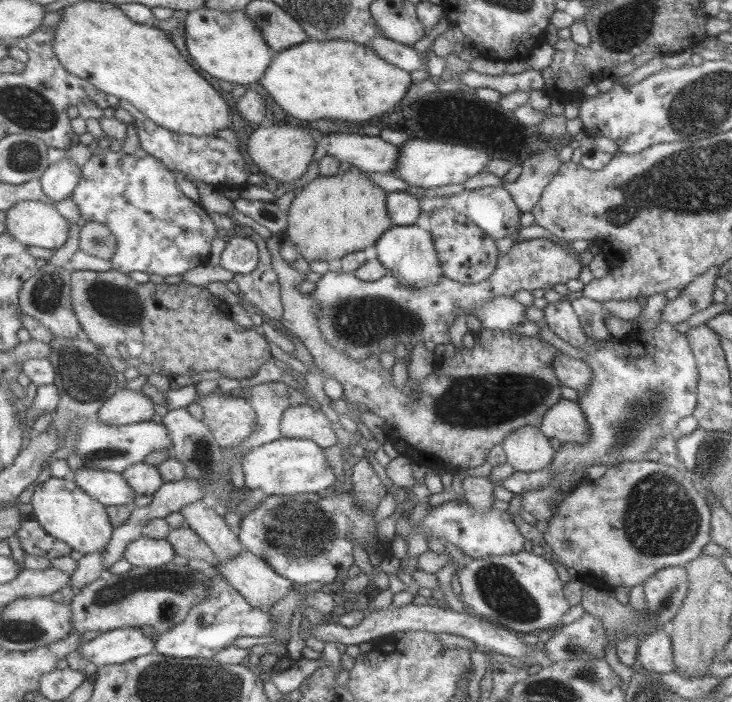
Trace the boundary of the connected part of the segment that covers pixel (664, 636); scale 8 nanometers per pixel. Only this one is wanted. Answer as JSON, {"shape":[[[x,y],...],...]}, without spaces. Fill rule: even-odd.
{"shape":[[[657,629],[648,634],[647,638],[638,642],[636,664],[658,673],[675,670],[672,661],[672,644],[669,632]]]}

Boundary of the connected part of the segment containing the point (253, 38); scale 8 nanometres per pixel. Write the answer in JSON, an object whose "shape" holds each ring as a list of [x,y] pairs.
{"shape":[[[203,7],[188,14],[189,18],[184,22],[185,43],[188,53],[201,70],[223,84],[259,84],[277,53],[245,10],[228,13]]]}

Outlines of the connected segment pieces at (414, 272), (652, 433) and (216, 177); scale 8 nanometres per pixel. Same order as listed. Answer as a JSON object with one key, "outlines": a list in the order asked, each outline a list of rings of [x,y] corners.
{"outlines":[[[[392,224],[377,241],[374,242],[377,261],[383,264],[389,275],[395,276],[403,286],[417,289],[435,285],[441,279],[442,272],[434,250],[434,242],[429,231],[417,225],[399,226]]],[[[569,298],[559,301],[557,303],[547,304],[547,306],[545,306],[545,308],[543,308],[542,310],[543,321],[545,321],[545,324],[547,324],[547,328],[549,328],[549,330],[551,330],[551,332],[553,332],[555,336],[559,337],[562,341],[565,341],[569,346],[577,348],[577,350],[583,350],[583,352],[585,352],[585,356],[583,356],[582,361],[589,367],[589,370],[591,371],[591,376],[589,379],[589,382],[591,384],[589,384],[589,386],[587,386],[587,388],[585,388],[583,392],[579,392],[579,390],[576,391],[579,395],[579,400],[577,400],[576,404],[579,405],[579,409],[581,409],[586,425],[588,426],[588,437],[581,443],[561,443],[560,448],[555,451],[555,454],[553,455],[552,461],[550,462],[549,466],[546,467],[546,470],[548,470],[548,472],[552,474],[550,481],[543,487],[528,490],[521,494],[521,510],[526,510],[527,512],[529,512],[529,514],[531,514],[531,516],[534,516],[537,521],[546,520],[548,522],[556,512],[556,509],[558,511],[558,506],[556,507],[556,502],[561,501],[566,495],[562,492],[559,492],[560,488],[562,488],[562,486],[566,486],[566,484],[569,485],[569,488],[572,488],[571,486],[573,486],[572,482],[574,472],[581,470],[581,472],[583,473],[581,478],[583,478],[587,476],[585,474],[585,468],[587,468],[587,466],[589,466],[590,464],[604,464],[607,467],[610,467],[614,464],[619,464],[620,462],[640,460],[641,458],[645,457],[646,452],[649,452],[649,450],[654,448],[652,444],[654,444],[654,440],[656,440],[656,438],[664,436],[664,434],[666,434],[667,432],[676,433],[677,420],[679,420],[680,418],[685,418],[685,416],[691,415],[693,410],[695,409],[698,372],[696,358],[692,353],[690,345],[687,344],[685,333],[681,334],[681,332],[677,332],[677,330],[675,330],[675,326],[673,326],[673,324],[670,324],[669,322],[663,322],[663,320],[660,320],[659,324],[657,324],[655,328],[651,328],[651,330],[638,330],[635,332],[632,329],[629,334],[625,335],[623,338],[619,338],[617,344],[609,344],[609,340],[594,340],[597,345],[605,343],[602,347],[596,347],[594,344],[591,344],[593,338],[589,338],[589,336],[587,336],[587,334],[583,332],[581,326],[579,326],[579,320],[572,311]]],[[[121,100],[120,106],[133,116],[132,123],[139,136],[138,148],[142,153],[158,158],[173,171],[190,176],[192,179],[202,180],[219,188],[242,190],[249,185],[247,178],[251,176],[253,170],[245,162],[245,158],[241,154],[239,138],[237,138],[235,131],[226,128],[219,134],[215,133],[209,136],[183,134],[159,126],[127,100]]]]}

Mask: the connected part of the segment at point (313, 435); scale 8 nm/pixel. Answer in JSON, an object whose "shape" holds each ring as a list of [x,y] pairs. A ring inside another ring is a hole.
{"shape":[[[314,404],[293,405],[283,415],[282,433],[287,438],[309,438],[329,448],[339,442],[331,422]]]}

